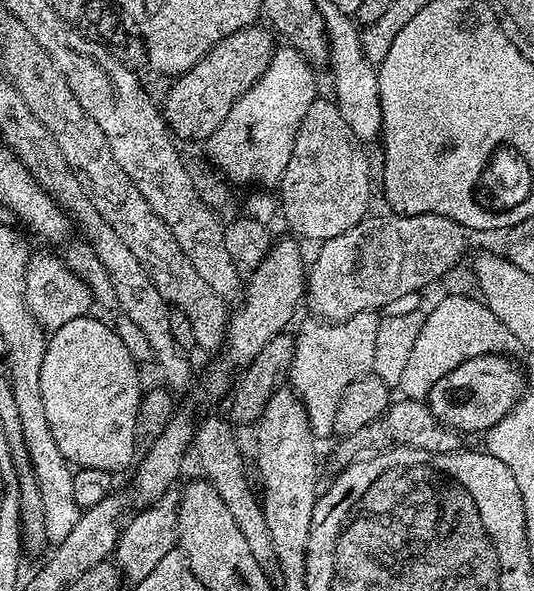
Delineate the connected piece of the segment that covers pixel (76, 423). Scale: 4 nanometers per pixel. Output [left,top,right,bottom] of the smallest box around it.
[41,314,141,473]

